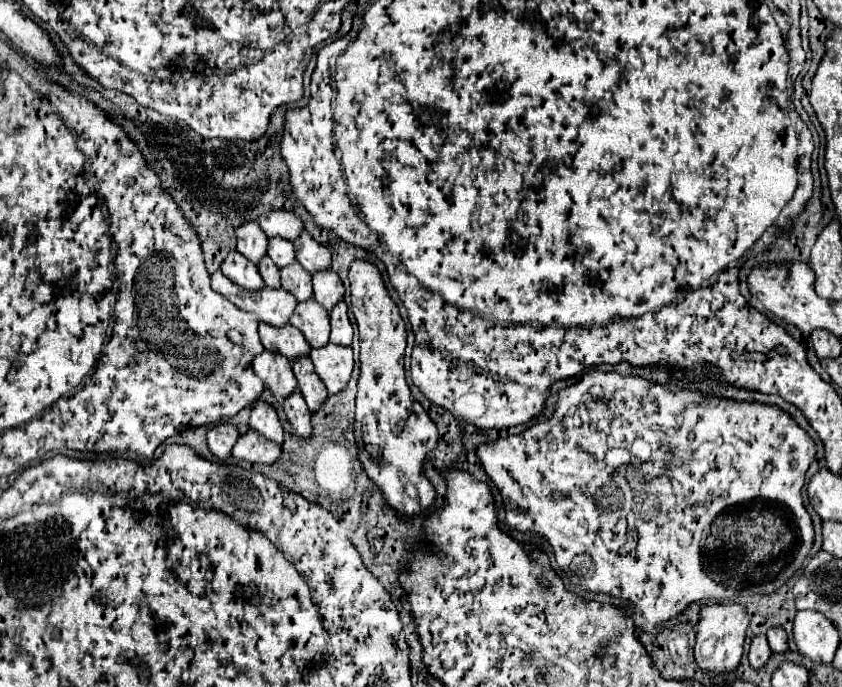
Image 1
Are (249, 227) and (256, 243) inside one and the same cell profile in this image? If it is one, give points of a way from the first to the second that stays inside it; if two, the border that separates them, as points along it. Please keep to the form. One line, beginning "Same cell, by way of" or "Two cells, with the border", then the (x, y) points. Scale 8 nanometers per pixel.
Same cell, by way of (259, 241)

